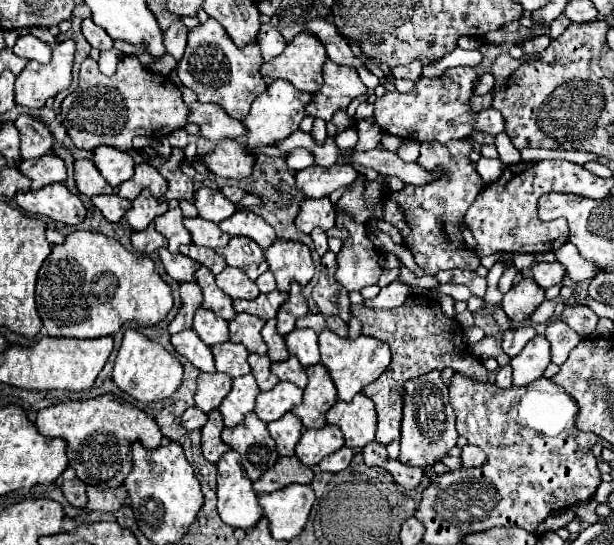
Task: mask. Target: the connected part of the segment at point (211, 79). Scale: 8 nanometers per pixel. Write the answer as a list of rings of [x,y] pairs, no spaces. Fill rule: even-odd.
[[[209,17],[205,23],[189,31],[187,49],[177,65],[177,75],[185,87],[197,93],[201,103],[217,103],[227,111],[229,117],[243,121],[255,97],[265,91],[265,81],[259,75],[261,63],[263,57],[259,51],[259,43],[239,49],[231,41],[231,37],[227,37],[223,25]]]

